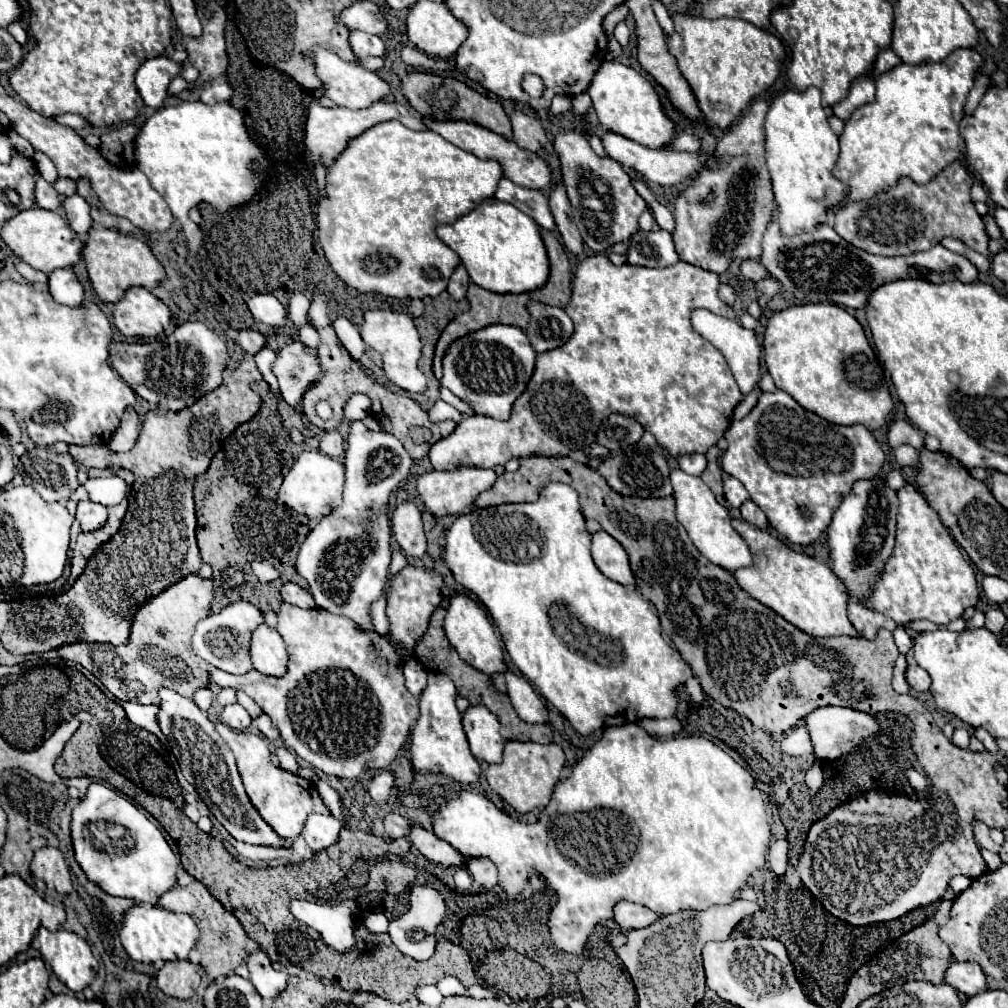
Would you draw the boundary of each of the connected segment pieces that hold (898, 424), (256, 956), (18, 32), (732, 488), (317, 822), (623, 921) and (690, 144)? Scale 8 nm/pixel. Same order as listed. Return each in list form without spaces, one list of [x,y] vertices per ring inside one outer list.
[[[897,419],[889,427],[887,441],[889,441],[889,447],[893,447],[893,449],[907,443],[907,445],[911,445],[911,447],[915,447],[919,451],[923,447],[923,433],[915,425],[911,425],[911,423],[903,421],[903,419]]]
[[[253,951],[247,955],[247,969],[251,973],[251,983],[267,1005],[287,987],[287,973],[273,969],[267,953],[263,951]]]
[[[19,23],[7,25],[7,31],[9,31],[21,45],[27,45],[27,43],[29,43],[29,33],[27,33],[27,29],[23,29]]]
[[[727,477],[725,479],[725,499],[729,501],[731,507],[741,507],[749,499],[749,493],[741,481],[737,481],[735,477]]]
[[[313,813],[307,817],[307,823],[305,823],[301,835],[313,853],[321,853],[329,845],[337,843],[339,831],[341,831],[341,825],[339,825],[339,821],[335,821],[333,815]]]
[[[619,901],[619,905],[615,905],[615,921],[625,929],[649,927],[657,919],[659,919],[659,913],[655,913],[643,905],[637,905],[637,903]]]
[[[679,133],[671,145],[683,145],[685,153],[695,153],[701,149],[701,139],[695,135],[689,135],[689,133]]]

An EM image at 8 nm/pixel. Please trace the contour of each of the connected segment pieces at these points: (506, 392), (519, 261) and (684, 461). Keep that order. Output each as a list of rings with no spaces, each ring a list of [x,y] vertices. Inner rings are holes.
[[[489,325],[455,339],[443,357],[441,385],[471,405],[477,415],[505,421],[515,399],[525,391],[535,367],[535,351],[519,327]]]
[[[495,197],[487,199],[455,223],[439,225],[437,235],[461,257],[471,281],[487,291],[513,295],[531,293],[541,289],[549,279],[549,259],[541,239],[541,227],[511,203]]]
[[[701,453],[683,455],[683,457],[679,457],[679,467],[689,475],[701,475],[707,467],[707,457]]]

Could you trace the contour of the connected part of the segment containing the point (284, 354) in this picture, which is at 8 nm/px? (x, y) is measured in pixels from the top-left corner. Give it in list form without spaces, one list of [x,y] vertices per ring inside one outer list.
[[[295,339],[291,345],[285,345],[283,351],[277,355],[277,361],[273,363],[273,373],[279,379],[285,403],[295,407],[307,391],[307,385],[311,385],[311,381],[319,377],[317,351],[307,349],[305,345],[301,345],[299,339]]]

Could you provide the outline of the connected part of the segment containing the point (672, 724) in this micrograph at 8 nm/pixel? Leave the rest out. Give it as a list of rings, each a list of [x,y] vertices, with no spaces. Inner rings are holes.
[[[669,717],[669,719],[639,719],[637,725],[657,739],[673,737],[675,733],[681,733],[681,721],[675,719],[675,717]]]

